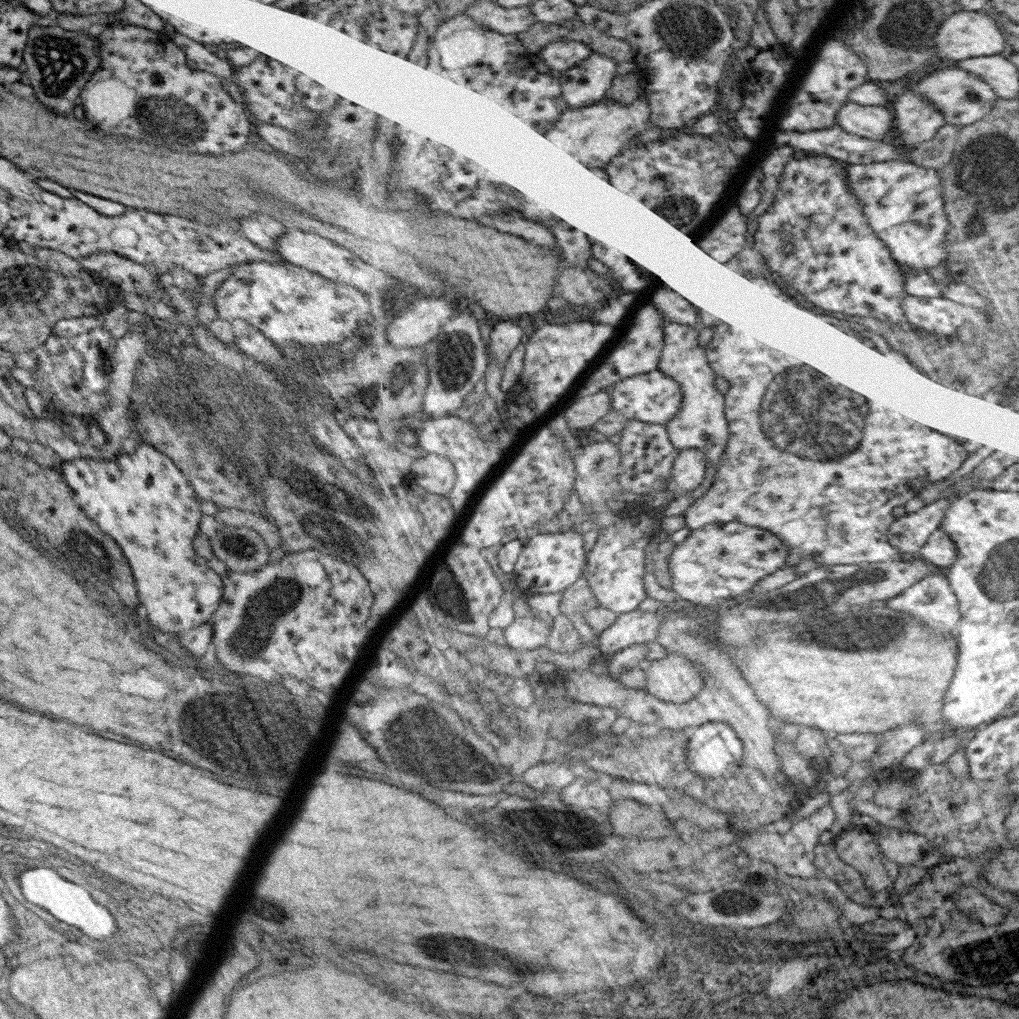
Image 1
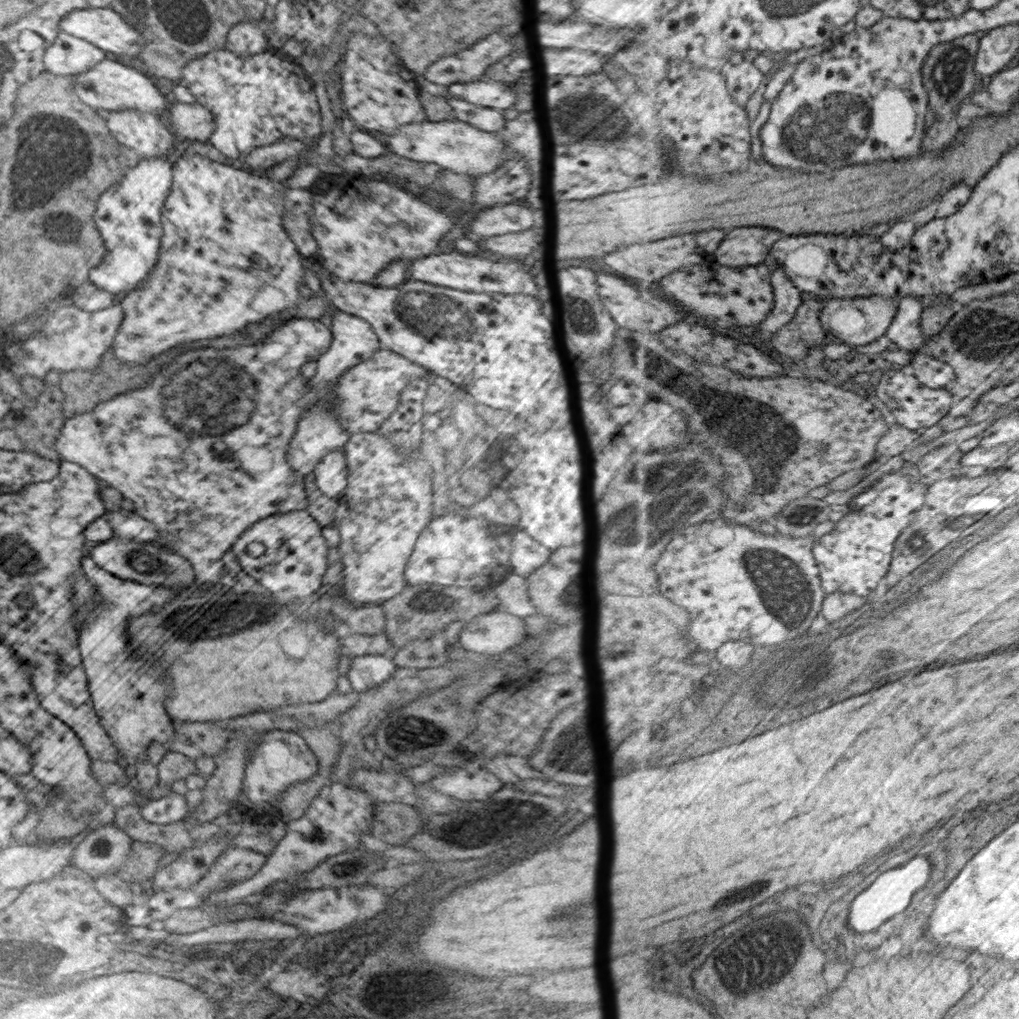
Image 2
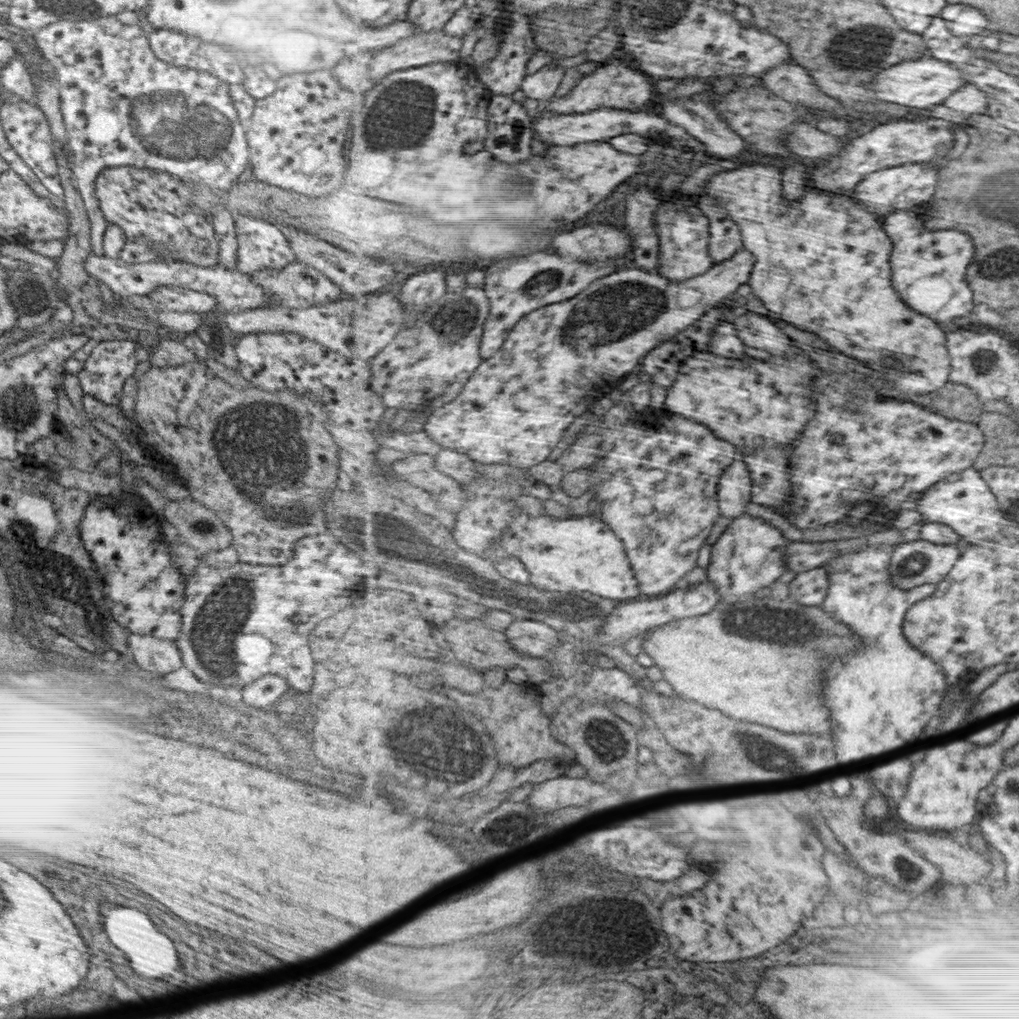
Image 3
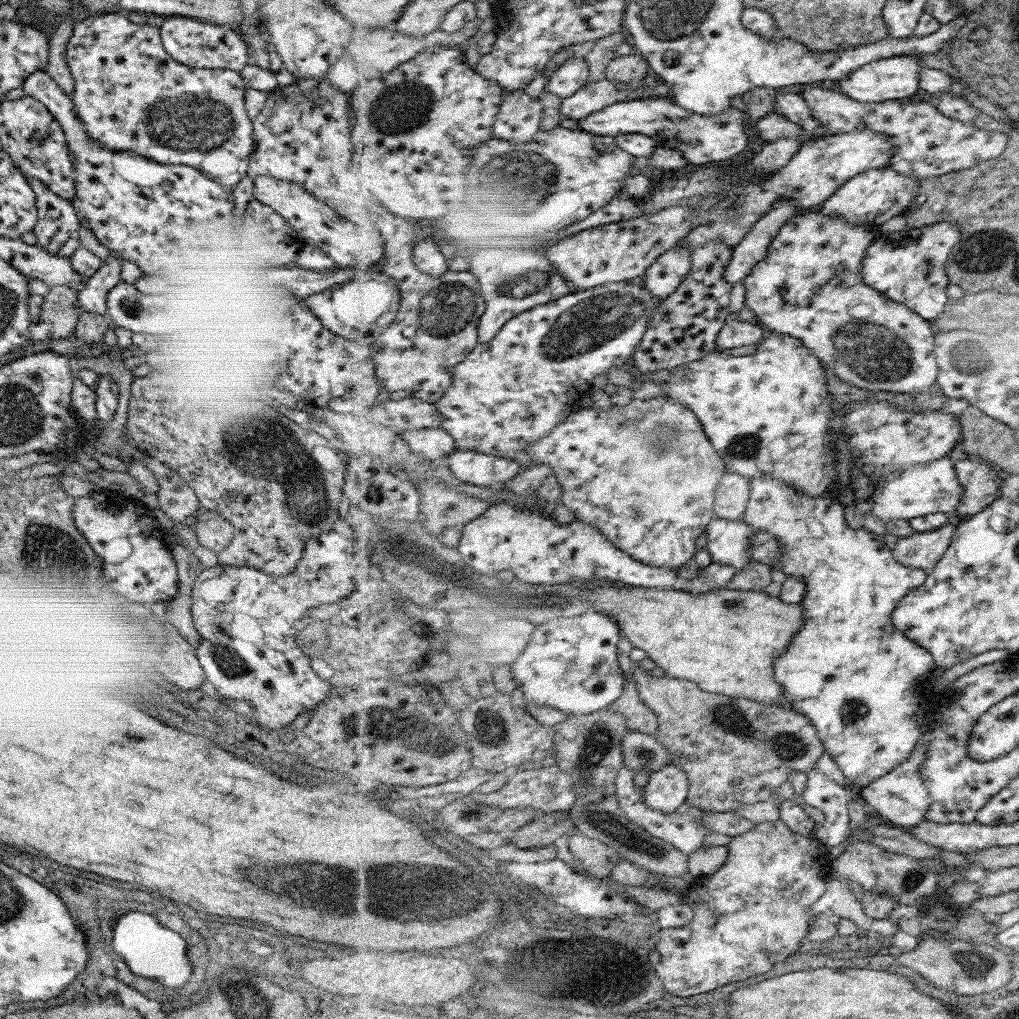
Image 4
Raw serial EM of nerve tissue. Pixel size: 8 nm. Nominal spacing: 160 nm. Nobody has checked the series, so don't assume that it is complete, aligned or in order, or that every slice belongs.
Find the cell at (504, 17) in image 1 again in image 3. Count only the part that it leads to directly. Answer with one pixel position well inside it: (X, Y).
(420, 49)

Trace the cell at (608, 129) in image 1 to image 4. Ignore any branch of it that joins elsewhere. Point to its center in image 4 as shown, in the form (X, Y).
(702, 140)

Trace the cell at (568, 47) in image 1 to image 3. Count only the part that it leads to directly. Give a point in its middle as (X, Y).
(544, 85)

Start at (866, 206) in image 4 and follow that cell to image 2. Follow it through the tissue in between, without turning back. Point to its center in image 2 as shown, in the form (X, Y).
(146, 137)

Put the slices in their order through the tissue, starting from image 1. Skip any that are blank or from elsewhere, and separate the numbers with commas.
1, 2, 3, 4

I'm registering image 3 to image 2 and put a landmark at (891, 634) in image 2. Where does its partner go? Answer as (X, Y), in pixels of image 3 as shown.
(102, 679)

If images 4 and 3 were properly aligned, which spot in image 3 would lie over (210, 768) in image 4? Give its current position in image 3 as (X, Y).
(214, 785)

